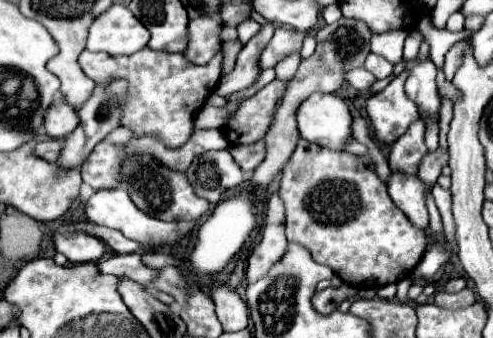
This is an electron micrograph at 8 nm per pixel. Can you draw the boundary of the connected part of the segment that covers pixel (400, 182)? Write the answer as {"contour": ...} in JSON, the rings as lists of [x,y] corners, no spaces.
{"contour":[[[391,172],[387,178],[391,200],[407,214],[417,228],[427,228],[429,214],[425,206],[425,186],[417,176],[403,176],[403,172]]]}

